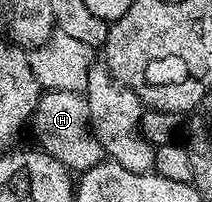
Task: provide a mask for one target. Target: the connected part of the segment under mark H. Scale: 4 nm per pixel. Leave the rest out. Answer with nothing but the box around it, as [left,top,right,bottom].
[32,90,106,172]

